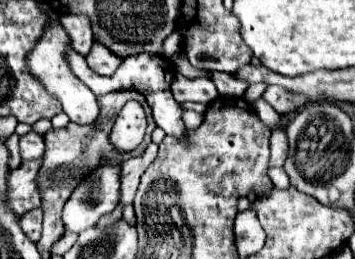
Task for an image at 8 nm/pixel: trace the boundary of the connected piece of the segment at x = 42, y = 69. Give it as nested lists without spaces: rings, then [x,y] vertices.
[[[55,21],[51,27],[53,29],[43,31],[43,37],[39,39],[37,47],[27,57],[27,65],[31,67],[31,73],[47,87],[47,91],[51,91],[53,95],[59,97],[59,101],[63,105],[63,111],[69,115],[69,119],[73,123],[77,123],[77,125],[91,125],[99,117],[97,97],[91,93],[89,87],[85,87],[79,79],[75,79],[75,75],[71,75],[67,63],[63,61],[63,51],[67,51],[67,47],[71,47],[69,35],[65,35],[65,29],[61,27],[59,21]]]

